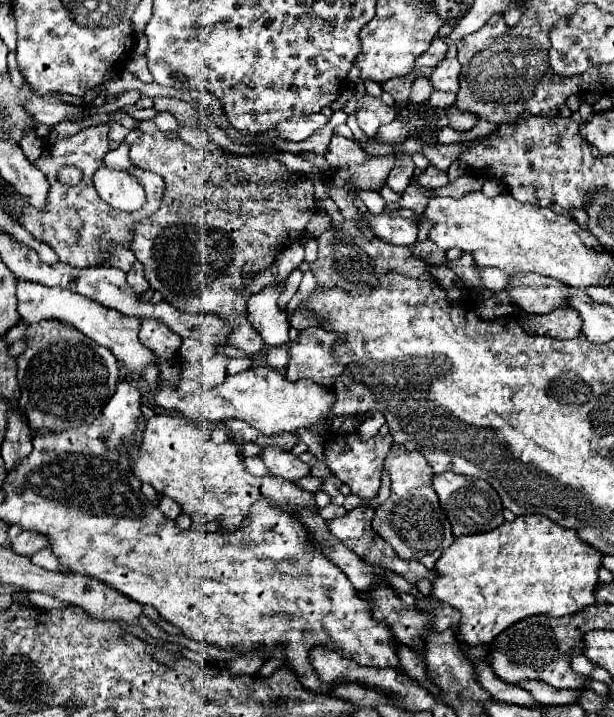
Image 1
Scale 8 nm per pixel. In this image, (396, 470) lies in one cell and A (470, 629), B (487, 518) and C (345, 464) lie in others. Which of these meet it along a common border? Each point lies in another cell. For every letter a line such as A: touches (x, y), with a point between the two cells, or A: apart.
A: touches (442, 553)
B: touches (441, 506)
C: touches (382, 469)

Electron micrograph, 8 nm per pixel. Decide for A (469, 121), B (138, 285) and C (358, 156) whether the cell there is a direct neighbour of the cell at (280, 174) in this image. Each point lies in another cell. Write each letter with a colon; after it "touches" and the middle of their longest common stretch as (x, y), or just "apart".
A: apart
B: touches (143, 272)
C: apart

